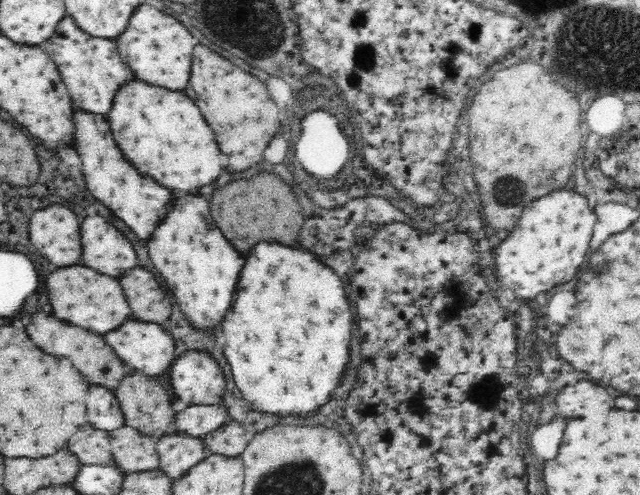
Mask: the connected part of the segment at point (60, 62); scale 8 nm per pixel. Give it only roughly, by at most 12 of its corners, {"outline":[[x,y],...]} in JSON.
{"outline":[[70,16],[40,49],[76,107],[108,115],[134,79],[115,41],[78,31]]}

